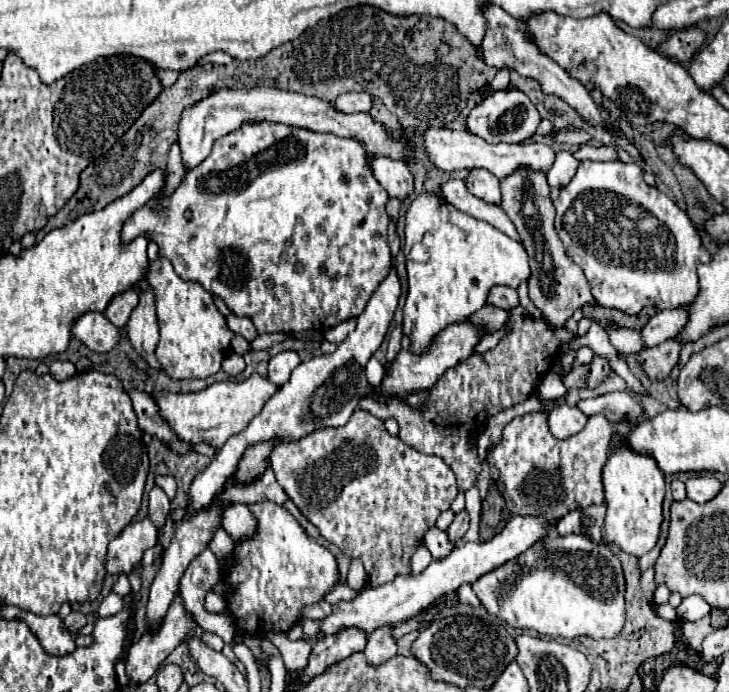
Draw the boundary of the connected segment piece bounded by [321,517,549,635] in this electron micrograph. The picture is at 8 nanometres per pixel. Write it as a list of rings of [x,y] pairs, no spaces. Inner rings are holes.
[[[511,517],[511,521],[503,527],[503,531],[497,533],[489,541],[459,543],[447,557],[433,559],[429,563],[429,567],[419,575],[413,575],[413,573],[397,575],[389,583],[383,583],[379,587],[367,587],[353,601],[341,601],[341,603],[333,605],[333,613],[321,621],[321,633],[333,635],[335,631],[341,631],[343,627],[363,627],[363,631],[371,633],[371,631],[375,631],[375,627],[383,627],[387,623],[395,625],[395,623],[409,621],[409,619],[425,613],[439,599],[457,593],[457,589],[463,583],[473,585],[487,571],[493,571],[495,567],[503,565],[507,559],[521,555],[523,551],[527,551],[527,547],[531,547],[531,543],[535,543],[543,535],[547,535],[547,531],[549,531],[549,527],[539,517]]]

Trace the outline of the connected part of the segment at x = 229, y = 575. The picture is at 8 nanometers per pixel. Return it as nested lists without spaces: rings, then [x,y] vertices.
[[[261,501],[249,509],[257,519],[257,531],[235,545],[237,563],[225,569],[227,611],[245,637],[265,637],[271,631],[287,633],[299,623],[303,607],[319,603],[339,583],[337,559],[309,537],[283,505]]]

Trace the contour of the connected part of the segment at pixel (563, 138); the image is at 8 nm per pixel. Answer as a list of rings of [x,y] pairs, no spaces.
[[[584,130],[572,132],[553,131],[553,139],[558,143],[568,143],[573,145],[583,145],[591,142],[591,135]]]

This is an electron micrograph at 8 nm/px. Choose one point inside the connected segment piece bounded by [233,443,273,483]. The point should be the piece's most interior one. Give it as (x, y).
(251, 466)

